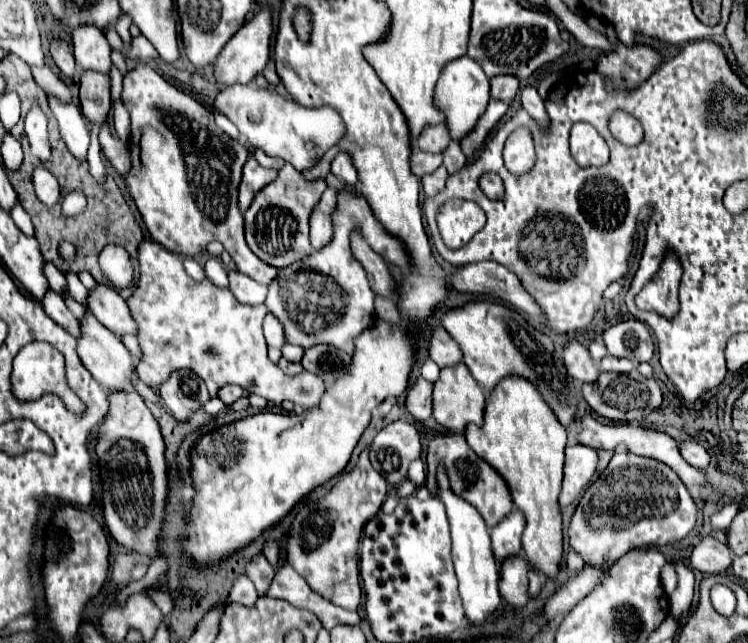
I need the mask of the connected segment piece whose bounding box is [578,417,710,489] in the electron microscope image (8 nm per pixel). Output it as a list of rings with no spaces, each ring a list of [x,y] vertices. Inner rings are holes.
[[[586,417],[580,421],[580,433],[578,433],[578,443],[582,445],[588,445],[592,449],[606,449],[606,451],[612,451],[616,447],[626,447],[630,453],[634,455],[640,455],[640,457],[650,457],[650,459],[656,459],[656,461],[662,461],[666,463],[680,479],[682,483],[692,489],[694,485],[696,487],[708,487],[710,481],[706,477],[704,471],[698,471],[696,467],[690,467],[680,451],[678,451],[678,443],[668,437],[666,433],[658,433],[658,431],[652,431],[652,429],[646,429],[646,427],[640,427],[640,425],[630,425],[630,423],[614,423],[614,421],[602,421],[602,419],[594,419],[594,417]]]

